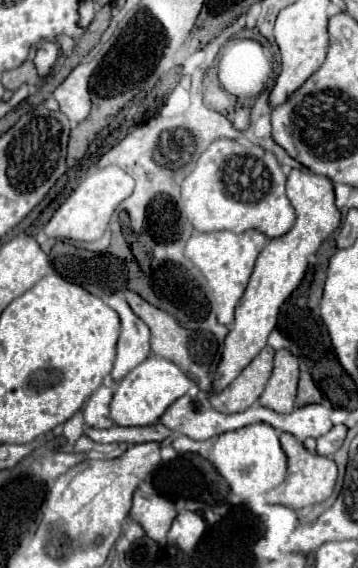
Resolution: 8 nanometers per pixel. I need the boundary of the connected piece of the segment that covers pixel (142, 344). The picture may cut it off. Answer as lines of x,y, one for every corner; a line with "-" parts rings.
109,296
107,304
121,318
121,334
117,342
117,358
113,366
113,380
121,380
129,370
141,364
149,356
149,328
147,324
133,314
129,304
119,296

